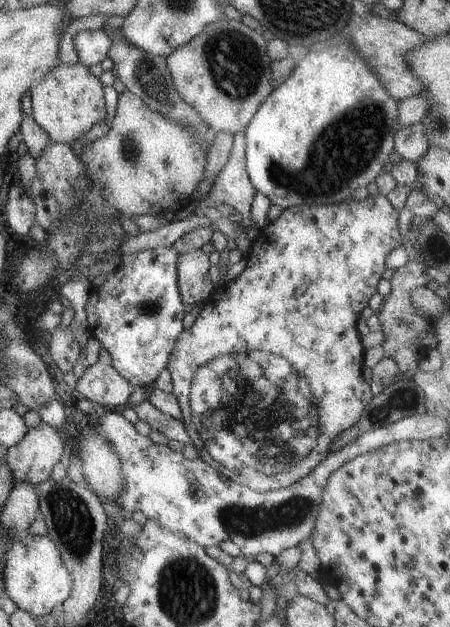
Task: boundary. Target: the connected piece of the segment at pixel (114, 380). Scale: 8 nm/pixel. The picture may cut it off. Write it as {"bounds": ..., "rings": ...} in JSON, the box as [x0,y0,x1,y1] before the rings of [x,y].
{"bounds":[75,361,135,410],"rings":[[[96,361],[77,379],[75,389],[107,410],[121,410],[127,406],[135,387],[114,366]]]}

